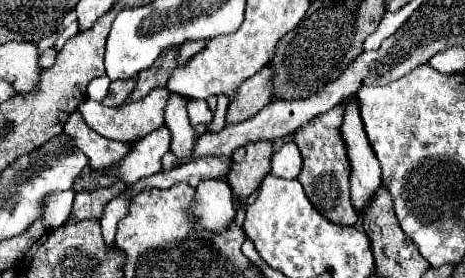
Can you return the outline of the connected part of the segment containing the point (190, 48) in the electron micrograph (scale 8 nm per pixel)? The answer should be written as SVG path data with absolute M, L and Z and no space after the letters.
M197 40L197 42L185 42L179 50L179 64L185 64L191 56L195 56L197 52L201 52L205 48L205 40Z

